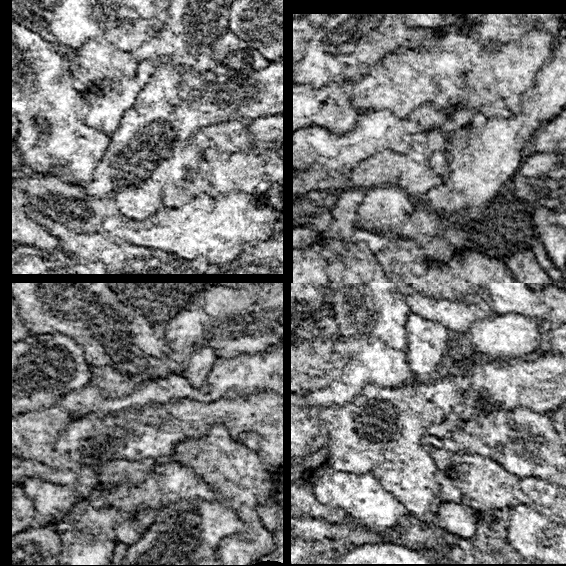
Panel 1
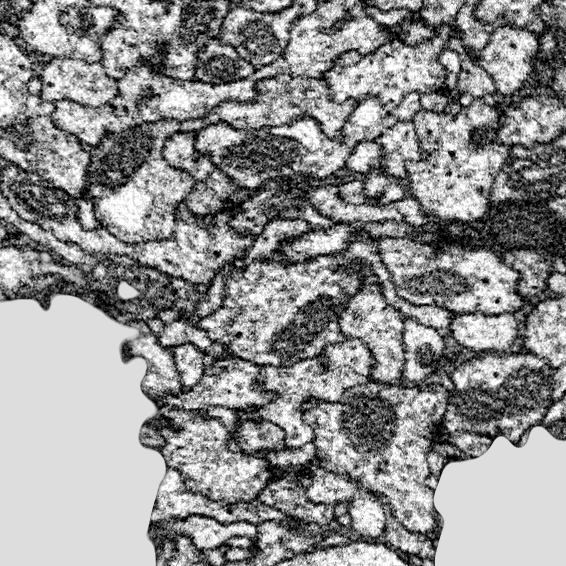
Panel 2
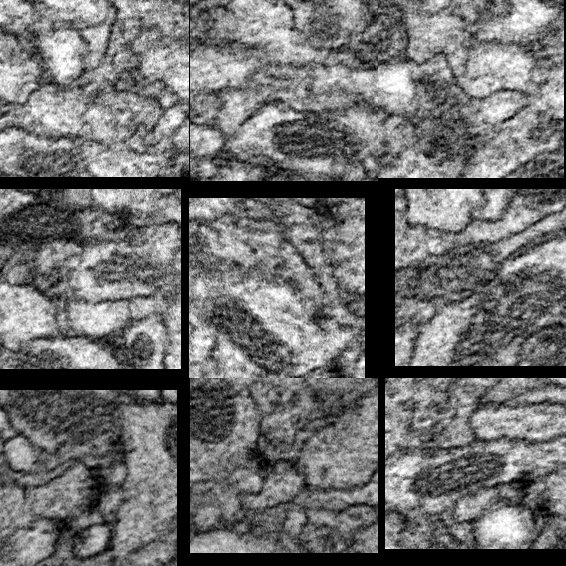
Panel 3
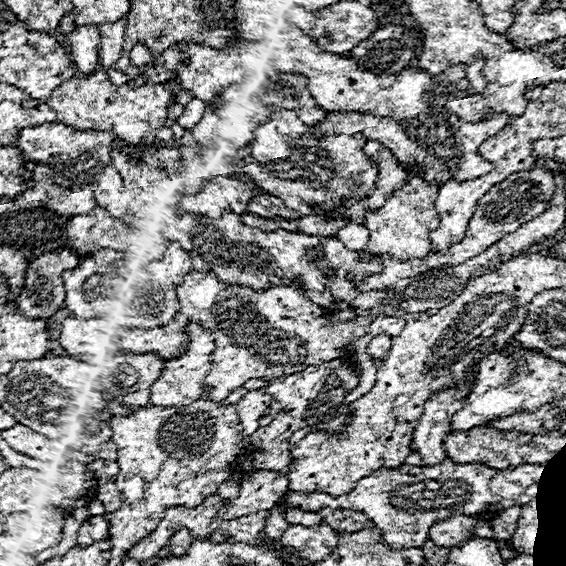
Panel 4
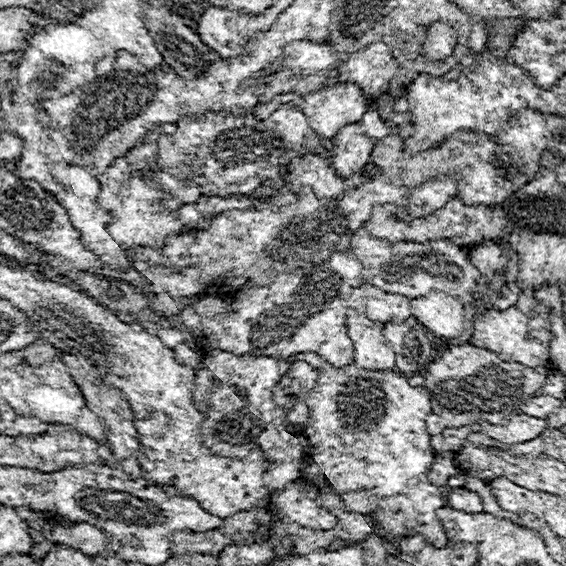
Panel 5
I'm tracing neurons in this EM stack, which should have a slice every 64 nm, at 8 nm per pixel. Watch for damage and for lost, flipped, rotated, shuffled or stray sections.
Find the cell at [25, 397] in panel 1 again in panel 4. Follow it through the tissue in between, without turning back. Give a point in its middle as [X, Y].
[525, 380]

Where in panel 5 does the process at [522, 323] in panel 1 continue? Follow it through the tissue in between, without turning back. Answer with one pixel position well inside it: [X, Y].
[442, 315]

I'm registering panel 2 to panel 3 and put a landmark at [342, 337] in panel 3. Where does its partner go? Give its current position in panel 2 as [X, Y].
[211, 327]

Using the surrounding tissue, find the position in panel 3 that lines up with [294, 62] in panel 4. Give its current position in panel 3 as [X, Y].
[294, 56]

